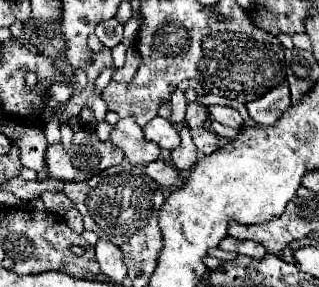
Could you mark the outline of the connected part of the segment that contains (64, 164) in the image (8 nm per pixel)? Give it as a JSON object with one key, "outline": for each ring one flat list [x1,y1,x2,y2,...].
{"outline":[[82,125,78,131,74,131,72,139,74,141,68,149,62,147,60,143,48,147,46,165,48,165,50,177,60,177,64,181,86,181,86,179,94,177,96,173,100,173,116,163,122,163,122,159,124,159,124,153,120,153,120,149,116,149,112,145,112,141,100,141,94,127,90,127,90,125]]}

